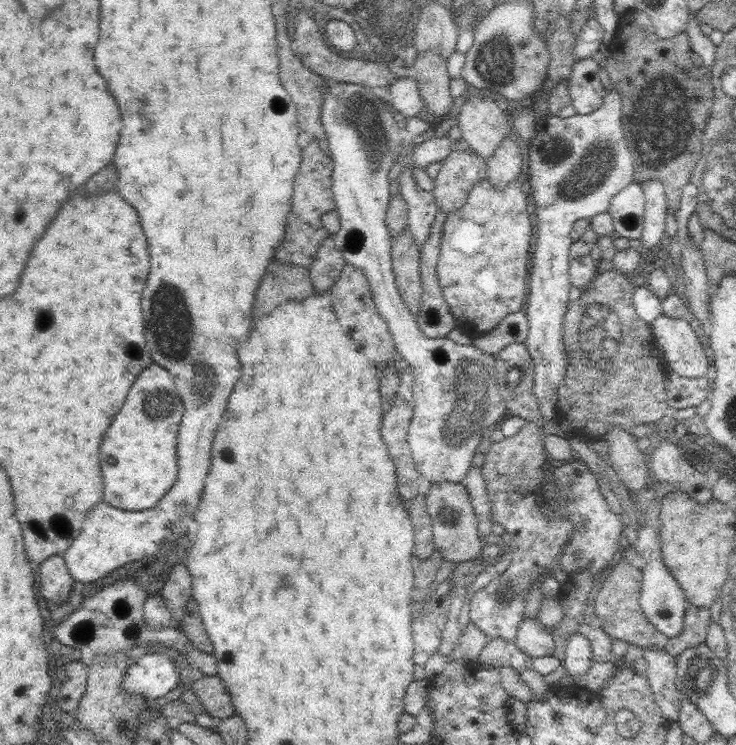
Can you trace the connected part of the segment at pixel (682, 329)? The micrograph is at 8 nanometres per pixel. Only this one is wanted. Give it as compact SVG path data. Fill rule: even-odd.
M657 316L651 324L655 344L663 352L663 360L673 372L683 378L703 378L709 360L703 354L703 346L691 332L683 318Z

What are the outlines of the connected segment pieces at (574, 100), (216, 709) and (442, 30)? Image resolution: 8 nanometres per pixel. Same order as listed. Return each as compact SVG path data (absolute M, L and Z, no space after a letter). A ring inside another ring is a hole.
M597 58L575 62L569 76L569 96L571 106L577 114L591 114L595 112L605 98L605 90L599 82L599 66Z
M195 676L195 682L189 684L189 690L197 696L205 712L215 720L223 722L231 716L235 716L235 708L231 704L229 692L223 686L223 682L215 676Z
M439 2L423 4L421 16L415 26L415 52L439 52L443 60L447 60L453 52L457 52L457 24L453 12L443 8Z

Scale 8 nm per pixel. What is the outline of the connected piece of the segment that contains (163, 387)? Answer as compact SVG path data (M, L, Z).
M149 364L133 386L101 438L101 450L107 456L101 460L103 500L119 510L143 512L159 504L157 500L173 484L175 470L175 436L183 404L175 392L173 376L159 364Z

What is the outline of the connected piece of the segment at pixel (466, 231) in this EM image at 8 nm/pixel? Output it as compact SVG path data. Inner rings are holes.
M519 178L499 190L489 180L477 182L465 206L445 218L435 276L441 294L455 316L455 328L469 338L491 332L507 314L519 312L527 298L527 260L531 260L533 224Z

